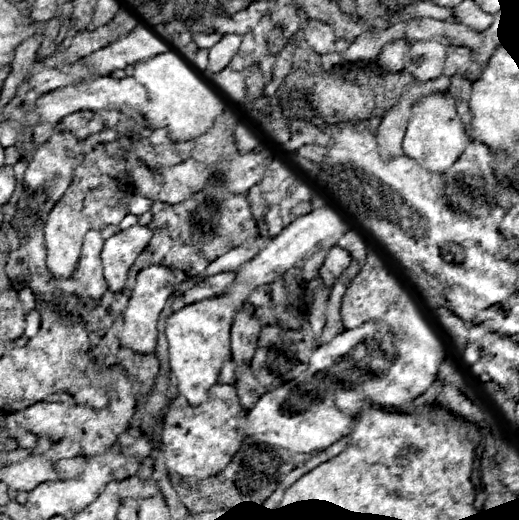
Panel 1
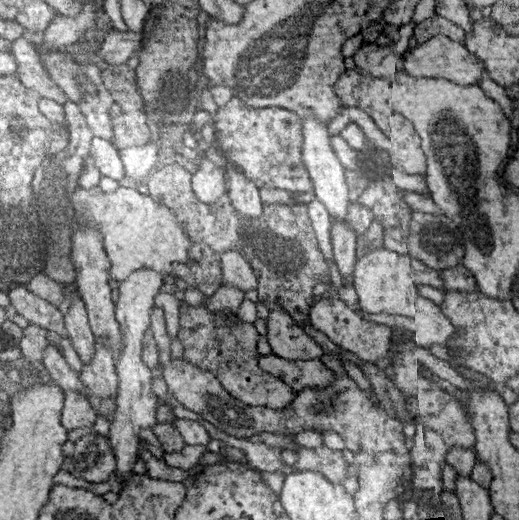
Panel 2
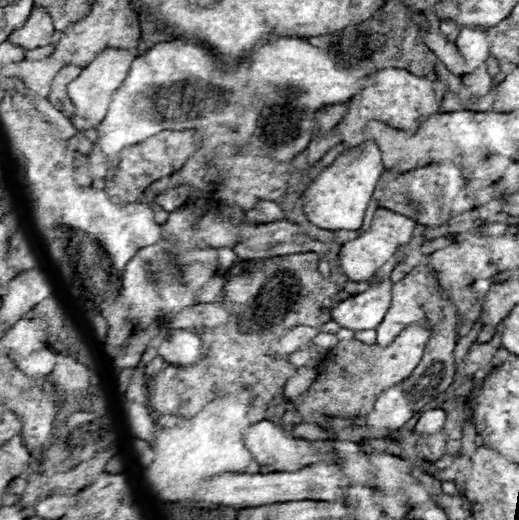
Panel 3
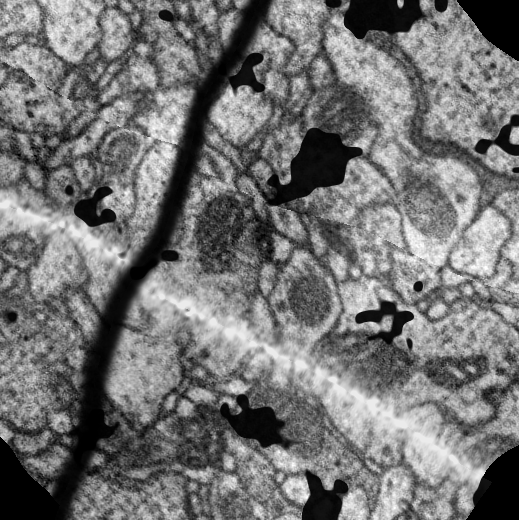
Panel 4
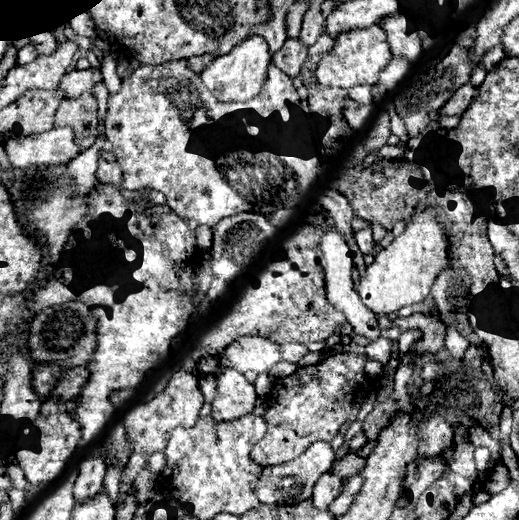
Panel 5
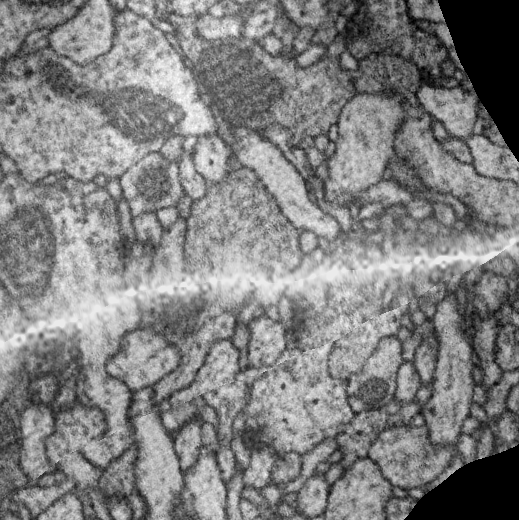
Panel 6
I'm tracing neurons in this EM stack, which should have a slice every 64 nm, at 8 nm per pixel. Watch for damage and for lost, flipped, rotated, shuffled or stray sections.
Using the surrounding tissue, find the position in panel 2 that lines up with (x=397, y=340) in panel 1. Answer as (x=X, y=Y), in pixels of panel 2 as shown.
(x=449, y=128)

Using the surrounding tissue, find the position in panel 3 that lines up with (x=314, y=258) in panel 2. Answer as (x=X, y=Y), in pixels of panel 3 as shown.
(x=291, y=263)

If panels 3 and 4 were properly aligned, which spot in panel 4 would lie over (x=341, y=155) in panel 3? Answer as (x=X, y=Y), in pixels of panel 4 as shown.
(x=278, y=88)

